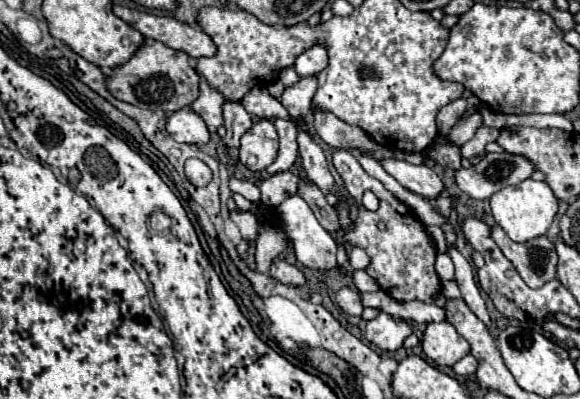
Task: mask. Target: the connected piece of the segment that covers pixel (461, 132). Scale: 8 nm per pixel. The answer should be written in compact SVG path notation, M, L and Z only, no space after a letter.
M474 113L474 115L466 117L466 119L460 119L460 121L452 127L448 139L450 139L454 145L464 145L466 141L470 141L470 139L474 137L474 133L478 131L480 125L482 125L482 115L480 115L480 113Z

